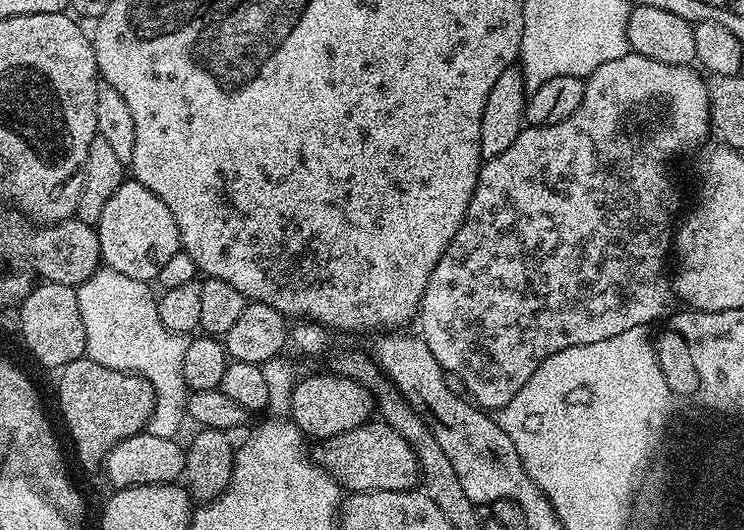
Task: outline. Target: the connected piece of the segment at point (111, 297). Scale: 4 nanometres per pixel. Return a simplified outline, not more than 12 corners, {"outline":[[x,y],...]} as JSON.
{"outline":[[97,268],[76,288],[91,359],[154,386],[146,431],[173,438],[187,335],[146,280]]}

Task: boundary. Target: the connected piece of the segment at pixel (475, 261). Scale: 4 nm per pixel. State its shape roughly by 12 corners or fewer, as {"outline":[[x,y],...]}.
{"outline":[[695,67],[481,163],[418,332],[485,410],[673,315]]}

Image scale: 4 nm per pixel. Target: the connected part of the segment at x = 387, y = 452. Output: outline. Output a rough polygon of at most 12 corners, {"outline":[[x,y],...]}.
{"outline":[[380,418],[315,447],[349,493],[407,492],[422,476]]}

